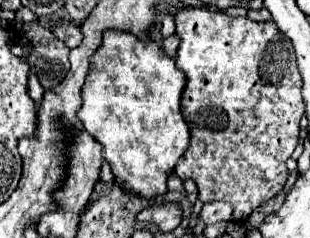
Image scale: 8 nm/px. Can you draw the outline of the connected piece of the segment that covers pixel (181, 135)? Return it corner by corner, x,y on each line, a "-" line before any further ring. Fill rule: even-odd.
105,32
103,46
91,60
91,72
83,86
83,106
79,110
79,120
85,130
103,146
103,158
111,164
117,184
129,196
139,196
153,200
167,194
167,180
181,160
183,152
189,148
189,126
181,116
181,96
185,86
185,74
175,66
155,42
141,42
129,32

